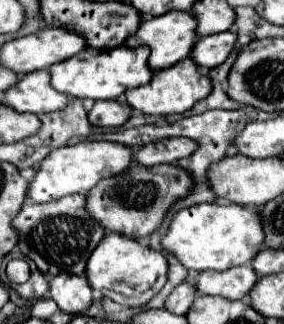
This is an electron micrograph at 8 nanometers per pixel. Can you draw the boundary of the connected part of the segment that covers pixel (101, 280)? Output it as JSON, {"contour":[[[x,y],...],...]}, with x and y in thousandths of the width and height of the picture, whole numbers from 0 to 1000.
{"contour":[[[373,722],[303,815],[303,858],[324,895],[387,914],[437,944],[500,944],[514,920],[549,907],[585,870],[585,796],[570,778],[542,778],[514,753],[423,735],[415,722]]]}

